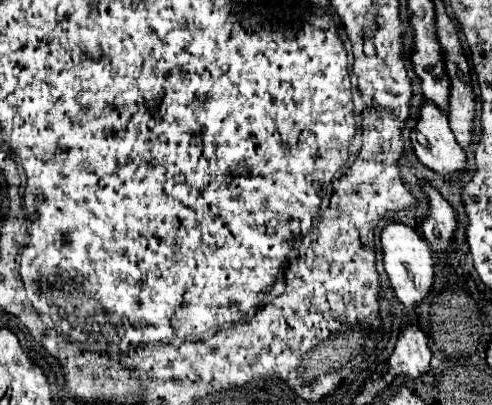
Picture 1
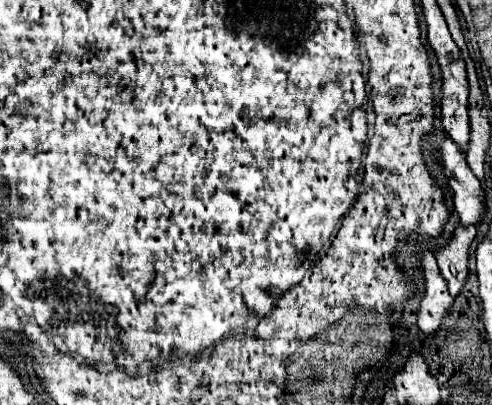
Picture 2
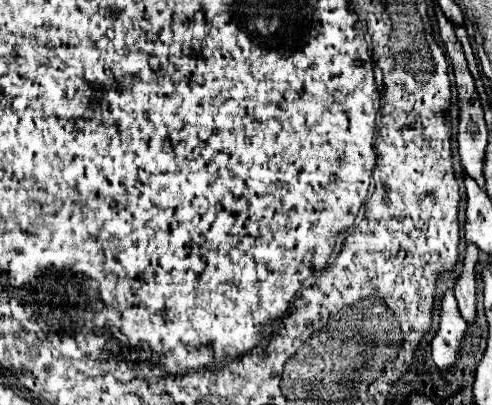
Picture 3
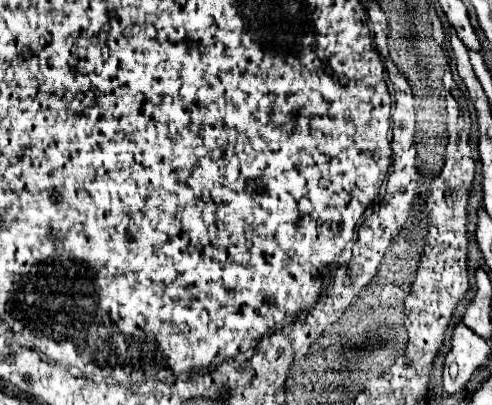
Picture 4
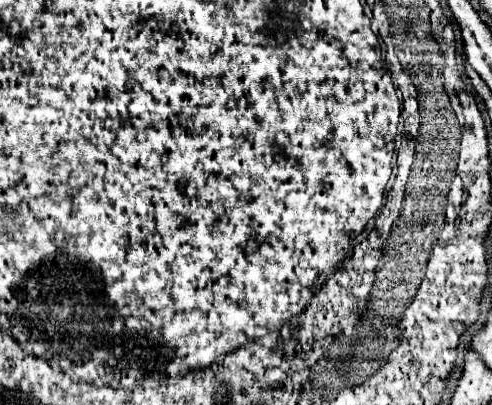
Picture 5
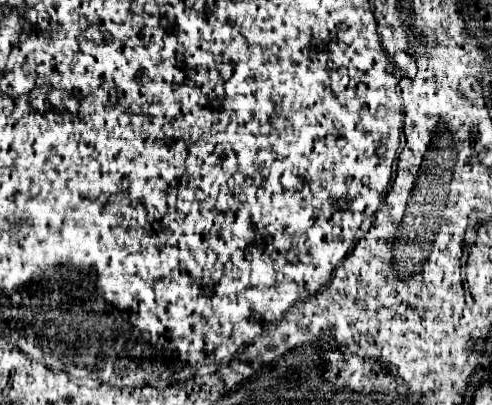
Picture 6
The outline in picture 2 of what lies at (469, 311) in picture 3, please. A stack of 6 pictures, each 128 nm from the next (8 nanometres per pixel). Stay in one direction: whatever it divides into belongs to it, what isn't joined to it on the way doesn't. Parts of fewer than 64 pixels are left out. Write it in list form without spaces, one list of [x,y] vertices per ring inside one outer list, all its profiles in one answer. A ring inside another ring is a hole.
[[[456,226],[448,242],[434,252],[442,278],[448,282],[448,290],[456,296],[468,274],[468,250],[476,236],[474,226]]]

